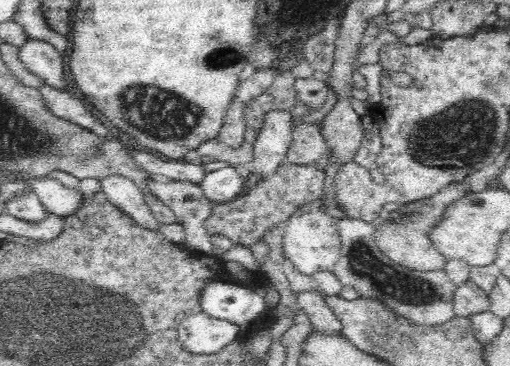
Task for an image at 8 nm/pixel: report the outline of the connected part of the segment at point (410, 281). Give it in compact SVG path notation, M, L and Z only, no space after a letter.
M347 217L338 220L337 224L342 246L340 258L330 271L340 279L342 286L354 287L362 298L380 300L394 313L410 319L416 325L442 324L456 316L453 301L457 286L444 269L412 270L390 260L377 247L374 237L377 228L371 223Z

